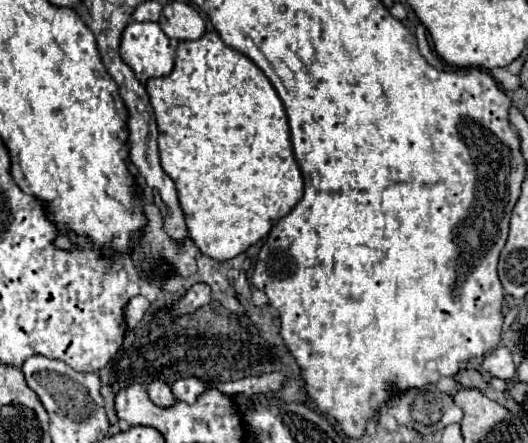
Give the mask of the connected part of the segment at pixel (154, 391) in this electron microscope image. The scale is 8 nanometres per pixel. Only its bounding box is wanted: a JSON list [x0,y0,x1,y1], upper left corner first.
[148,379,176,407]

